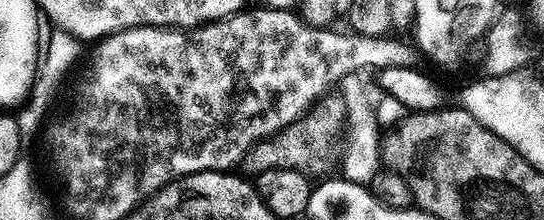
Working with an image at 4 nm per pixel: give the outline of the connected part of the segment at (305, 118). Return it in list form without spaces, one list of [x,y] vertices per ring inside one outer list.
[[[324,95],[293,124],[285,126],[273,137],[258,141],[243,158],[242,168],[247,168],[246,172],[251,175],[258,175],[261,171],[270,169],[296,169],[308,175],[330,174],[327,172],[331,168],[334,170],[340,160],[339,144],[344,136],[345,119],[346,107],[342,98],[339,95]]]

